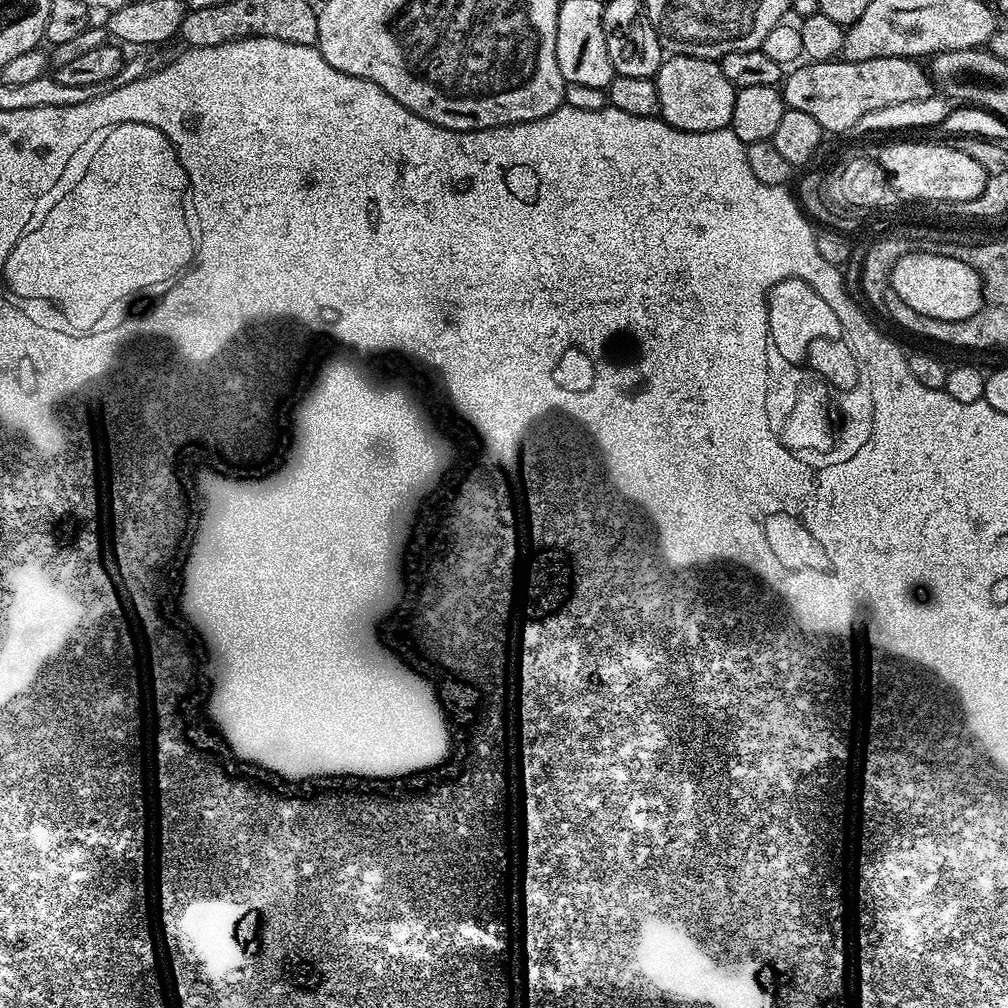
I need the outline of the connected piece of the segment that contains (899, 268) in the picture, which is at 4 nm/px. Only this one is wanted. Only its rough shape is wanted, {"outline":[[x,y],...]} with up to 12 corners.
{"outline":[[933,250],[894,262],[897,287],[947,321],[984,305],[979,271]]}

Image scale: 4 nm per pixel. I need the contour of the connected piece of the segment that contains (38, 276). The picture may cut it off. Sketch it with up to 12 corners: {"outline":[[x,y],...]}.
{"outline":[[142,122],[90,134],[2,266],[76,334],[190,254],[188,169]]}

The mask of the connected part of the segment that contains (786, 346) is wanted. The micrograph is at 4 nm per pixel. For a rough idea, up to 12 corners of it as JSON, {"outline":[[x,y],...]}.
{"outline":[[804,279],[767,301],[769,339],[803,363],[817,337],[843,335],[838,314]]}

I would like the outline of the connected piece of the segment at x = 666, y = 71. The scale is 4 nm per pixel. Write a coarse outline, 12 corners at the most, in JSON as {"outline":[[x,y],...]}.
{"outline":[[669,55],[656,71],[659,119],[731,125],[738,89],[717,61]]}

